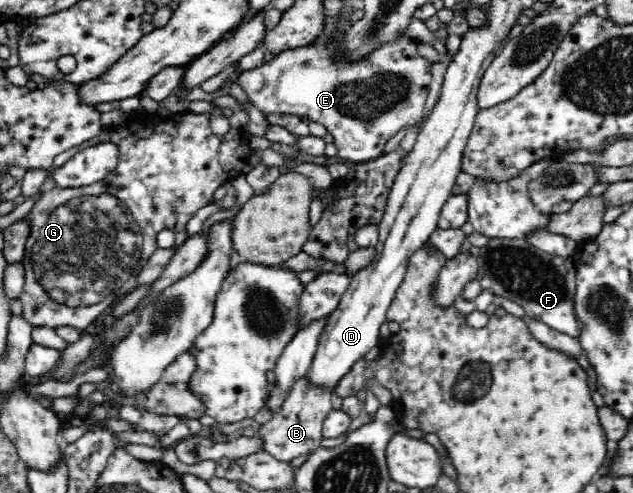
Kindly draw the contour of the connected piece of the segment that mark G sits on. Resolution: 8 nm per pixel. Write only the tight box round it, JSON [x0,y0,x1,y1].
[19,106,253,333]

